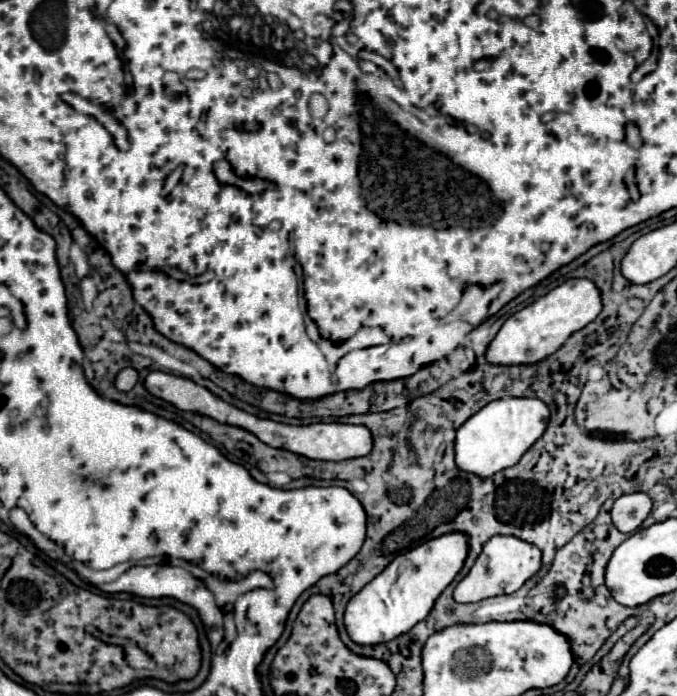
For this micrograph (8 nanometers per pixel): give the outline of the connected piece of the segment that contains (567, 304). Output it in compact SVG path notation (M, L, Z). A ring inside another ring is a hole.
M587 278L567 280L561 286L553 288L549 294L541 296L537 302L529 304L527 308L515 312L505 320L497 336L487 348L485 358L491 364L511 366L511 364L535 364L543 358L551 356L555 350L563 346L563 342L577 330L585 328L589 322L597 318L601 312L601 292L599 288Z

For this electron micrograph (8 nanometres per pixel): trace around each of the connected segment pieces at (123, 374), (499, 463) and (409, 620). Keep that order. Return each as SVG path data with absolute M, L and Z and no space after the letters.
M123 368L115 378L115 386L117 386L117 390L127 392L137 384L137 380L139 380L139 374L135 368Z
M505 396L489 402L477 414L473 414L459 430L455 438L455 464L463 472L489 478L499 470L515 466L521 456L541 438L547 428L549 408L537 398Z
M453 532L399 554L379 576L349 600L345 610L349 638L361 646L375 646L405 634L417 622L425 620L439 594L461 570L467 558L467 548L467 536Z

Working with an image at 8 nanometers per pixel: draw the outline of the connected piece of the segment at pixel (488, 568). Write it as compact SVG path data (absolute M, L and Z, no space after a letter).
M497 534L483 544L479 558L475 560L469 574L455 586L453 598L457 602L479 602L483 598L513 594L519 590L535 572L541 568L541 550L529 542L523 542L515 536Z

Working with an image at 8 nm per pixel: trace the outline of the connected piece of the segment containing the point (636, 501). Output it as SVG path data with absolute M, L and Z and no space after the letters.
M633 492L625 494L615 500L611 508L611 518L617 530L621 532L635 532L641 522L651 512L651 498L645 492Z

